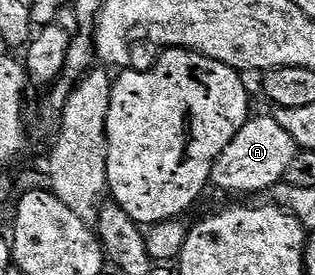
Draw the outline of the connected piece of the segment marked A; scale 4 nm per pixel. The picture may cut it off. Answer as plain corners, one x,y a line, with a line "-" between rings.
252,116
231,140
229,147
225,147
225,151
221,151
215,160
215,166
211,168
210,184
219,189
228,189
231,193
259,193
262,189
270,191
282,182
295,152
295,141
289,131
285,131
285,127
275,121
274,116

